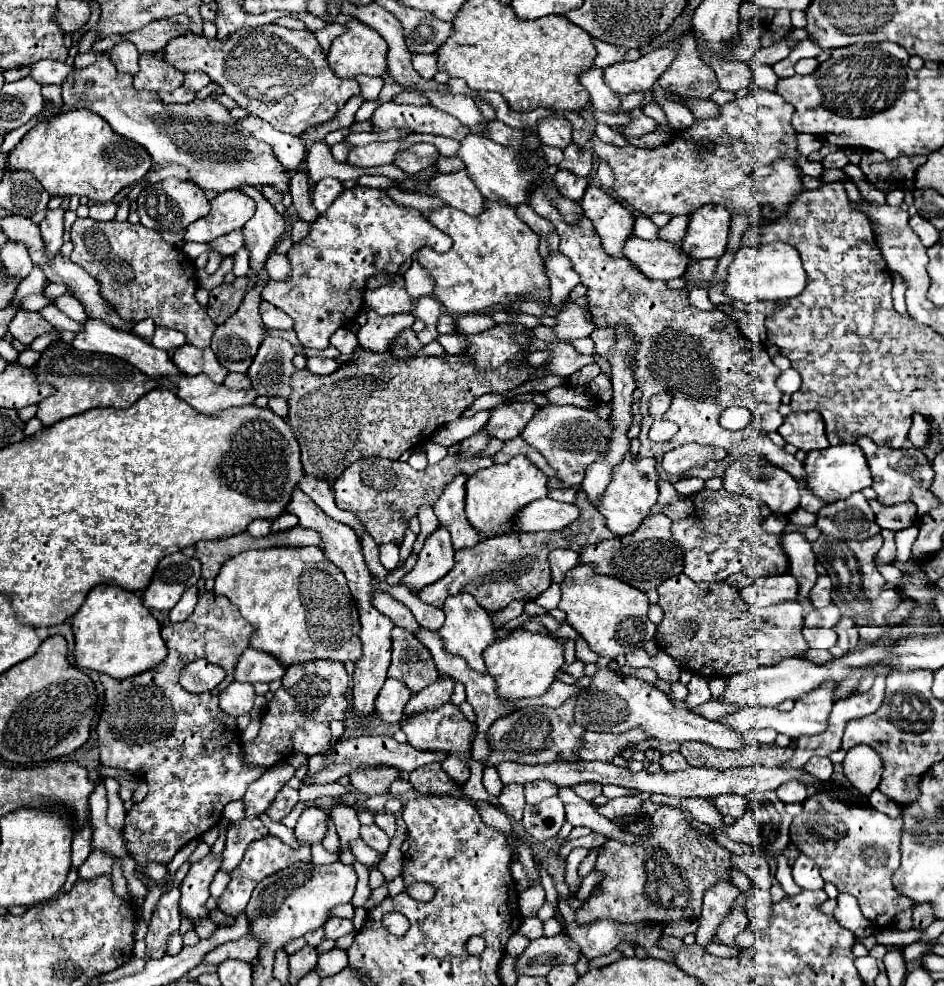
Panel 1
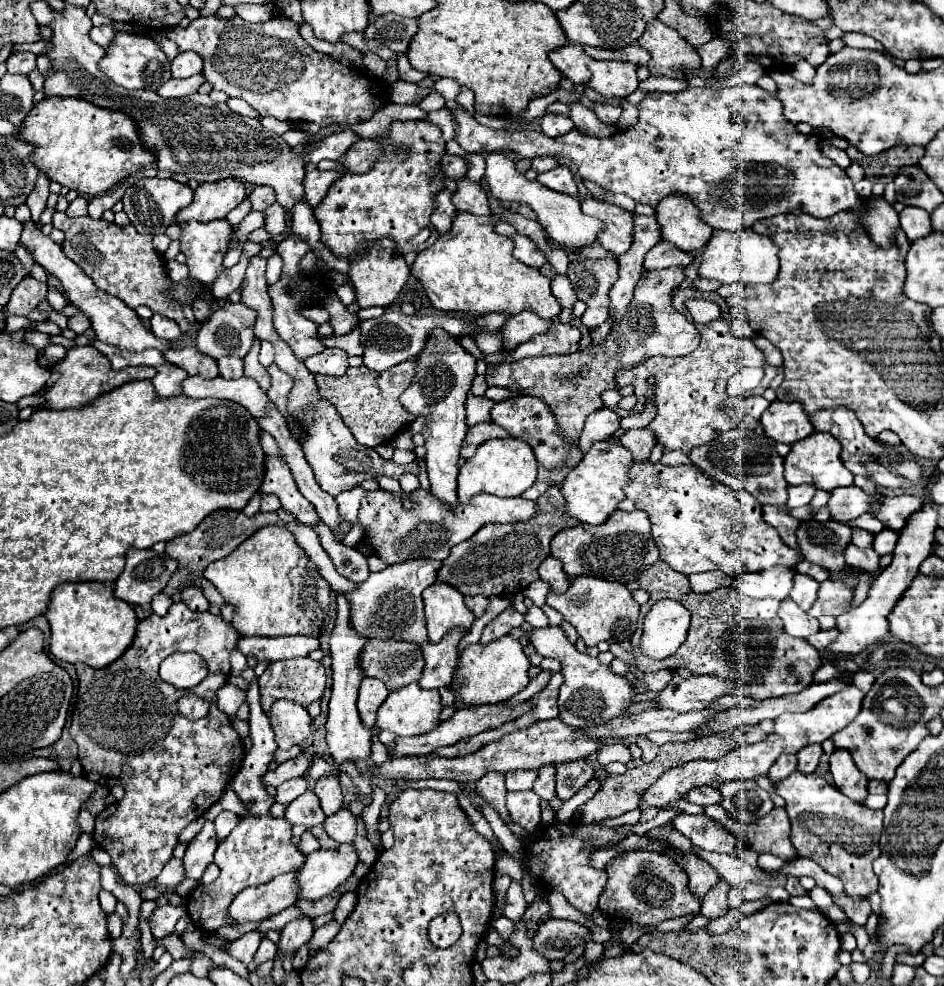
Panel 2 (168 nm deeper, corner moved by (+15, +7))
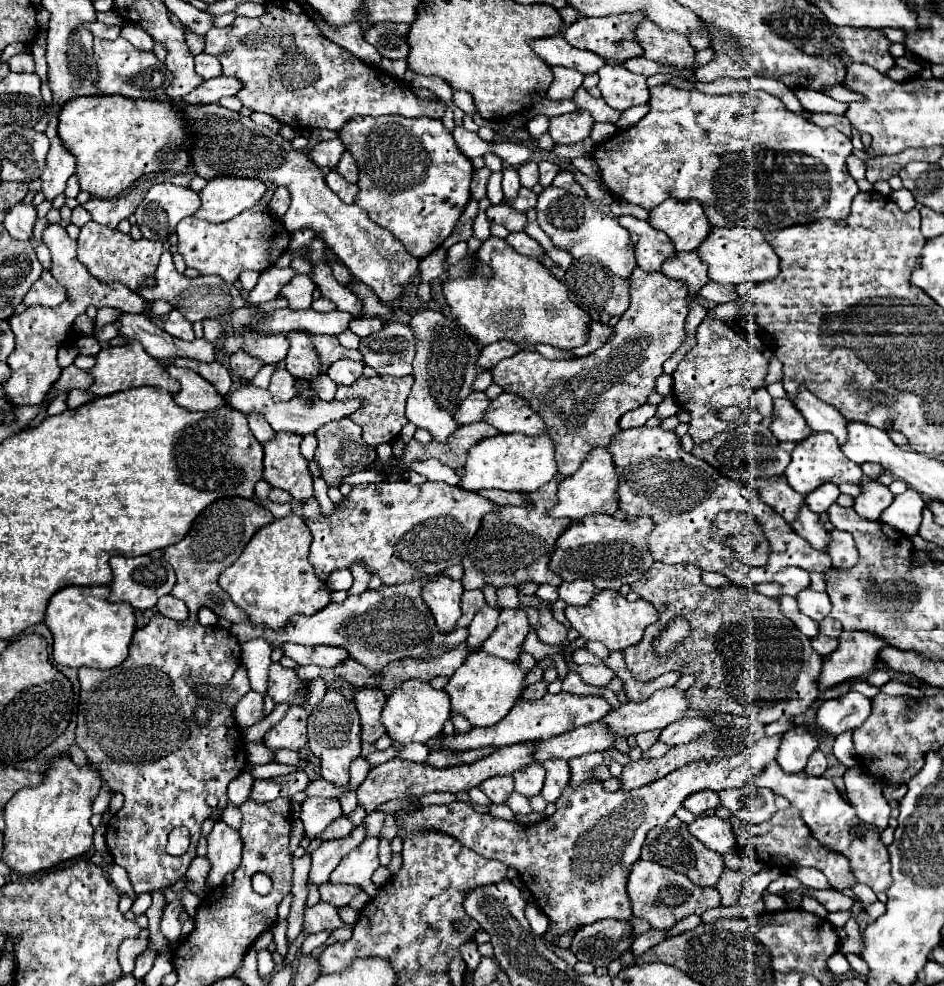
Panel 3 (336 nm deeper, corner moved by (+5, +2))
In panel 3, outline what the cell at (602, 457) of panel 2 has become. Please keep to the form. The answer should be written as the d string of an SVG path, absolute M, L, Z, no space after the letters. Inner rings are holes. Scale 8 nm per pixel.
M595 448L589 454L589 458L581 464L581 468L559 484L559 490L557 490L559 502L551 510L551 514L553 514L553 518L569 518L575 522L583 520L585 516L591 516L591 514L609 514L611 516L619 510L617 488L619 488L619 480L617 480L617 470L615 470L611 452L607 448Z

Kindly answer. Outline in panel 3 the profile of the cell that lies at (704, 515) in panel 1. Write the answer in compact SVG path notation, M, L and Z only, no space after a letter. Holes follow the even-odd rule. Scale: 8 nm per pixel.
M631 428L621 430L613 436L609 444L613 462L619 474L619 502L629 518L649 516L655 522L655 530L649 536L649 550L657 562L665 564L695 564L707 572L719 572L727 576L737 586L751 586L751 568L735 558L735 550L723 540L715 540L715 516L719 512L747 512L757 518L769 540L771 552L765 572L779 572L785 566L797 566L807 572L827 572L831 568L831 558L827 552L815 550L807 540L799 538L785 520L775 514L761 498L755 488L739 484L721 476L707 462L683 452L675 432L665 432L657 428Z

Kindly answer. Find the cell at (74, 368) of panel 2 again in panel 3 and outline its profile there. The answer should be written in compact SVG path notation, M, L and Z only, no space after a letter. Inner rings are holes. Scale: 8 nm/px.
M131 342L125 346L113 346L107 350L101 350L95 356L97 364L89 370L89 376L93 378L91 388L87 388L87 392L91 392L93 396L109 396L115 392L123 392L127 388L135 388L135 386L157 386L157 388L165 388L171 394L175 394L179 390L179 382L175 382L167 370L161 366L159 360L151 358L143 346L139 346L139 342Z

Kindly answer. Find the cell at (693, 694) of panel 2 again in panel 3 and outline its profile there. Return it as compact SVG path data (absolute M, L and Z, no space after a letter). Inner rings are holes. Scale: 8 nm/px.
M671 686L655 692L645 702L623 704L619 710L609 712L603 722L607 722L619 736L635 736L647 730L663 730L669 724L683 720L689 708L687 690Z

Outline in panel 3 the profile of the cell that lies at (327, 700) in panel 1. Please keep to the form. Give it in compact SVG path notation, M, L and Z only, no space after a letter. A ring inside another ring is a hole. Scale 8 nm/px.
M279 662L271 664L269 668L269 688L267 694L275 700L275 704L307 704L307 682L297 676L297 670L283 668Z

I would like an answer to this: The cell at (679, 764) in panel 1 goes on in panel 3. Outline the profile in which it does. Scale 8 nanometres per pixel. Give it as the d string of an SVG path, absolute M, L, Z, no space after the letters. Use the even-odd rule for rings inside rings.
M643 732L643 734L637 734L635 738L637 738L637 746L643 750L643 752L647 752L649 750L649 746L653 746L655 742L657 742L657 738L659 738L659 734L661 732Z

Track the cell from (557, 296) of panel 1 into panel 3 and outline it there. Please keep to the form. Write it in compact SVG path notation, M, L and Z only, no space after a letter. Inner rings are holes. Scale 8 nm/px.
M511 232L509 236L507 236L507 242L513 246L513 250L515 252L519 252L519 254L523 254L523 256L531 256L531 258L535 258L535 260L543 260L543 256L545 256L545 250L533 240L533 238L529 238L525 232Z

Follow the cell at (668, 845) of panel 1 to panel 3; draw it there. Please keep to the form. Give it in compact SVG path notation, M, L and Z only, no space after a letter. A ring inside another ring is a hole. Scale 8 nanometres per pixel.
M637 860L631 866L627 894L631 900L633 916L647 920L655 930L667 930L681 918L691 914L701 916L705 910L719 906L719 900L721 900L715 888L699 888L687 876L651 860Z

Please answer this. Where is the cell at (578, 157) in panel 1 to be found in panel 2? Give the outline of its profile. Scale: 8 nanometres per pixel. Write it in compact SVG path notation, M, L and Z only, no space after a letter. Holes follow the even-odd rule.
M545 155L545 157L535 157L535 159L533 159L533 169L535 169L537 173L549 171L549 169L553 169L553 167L557 167L557 159L555 159L555 157Z

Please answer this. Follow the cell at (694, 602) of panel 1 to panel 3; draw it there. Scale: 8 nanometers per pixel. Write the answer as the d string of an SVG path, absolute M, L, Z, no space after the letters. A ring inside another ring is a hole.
M655 562L639 582L631 584L631 590L637 592L643 600L649 600L659 612L659 620L647 626L643 640L625 650L625 664L635 678L647 682L671 670L679 674L693 674L695 682L687 692L691 708L705 712L729 712L735 716L749 716L763 724L771 724L779 720L783 714L797 716L805 712L811 706L811 702L815 702L821 696L819 674L823 668L823 656L809 648L809 638L803 636L797 630L797 626L781 614L779 602L775 598L765 598L761 594L755 594L751 588L735 584L723 588L709 588L701 582L701 570L697 566L665 562ZM675 614L683 614L689 620L691 636L675 650L671 658L657 660L651 652L651 640L661 630L661 624L667 624Z

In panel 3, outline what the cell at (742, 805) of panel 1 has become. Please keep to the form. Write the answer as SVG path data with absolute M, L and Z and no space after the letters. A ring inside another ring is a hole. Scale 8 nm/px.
M703 790L703 792L695 792L691 794L685 802L683 802L683 808L687 808L689 812L693 812L695 816L701 816L709 810L715 810L717 806L721 806L719 802L719 796L711 790Z

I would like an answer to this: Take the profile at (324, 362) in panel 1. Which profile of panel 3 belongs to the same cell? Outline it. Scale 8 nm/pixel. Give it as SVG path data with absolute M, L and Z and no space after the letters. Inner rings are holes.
M337 360L329 366L327 376L335 384L353 384L359 376L363 374L363 362L353 362L353 360Z

